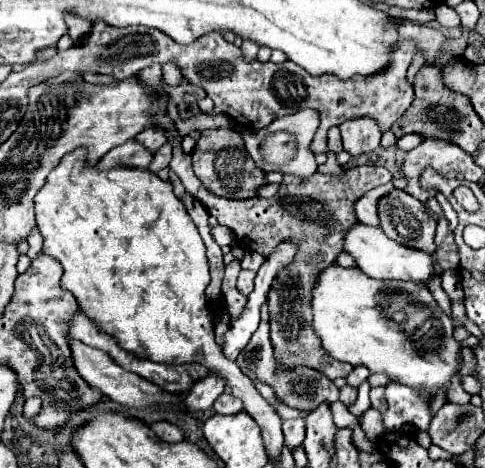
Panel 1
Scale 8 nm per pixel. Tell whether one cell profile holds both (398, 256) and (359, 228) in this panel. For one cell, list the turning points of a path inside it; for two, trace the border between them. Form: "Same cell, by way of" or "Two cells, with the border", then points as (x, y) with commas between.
Same cell, by way of (381, 248)

